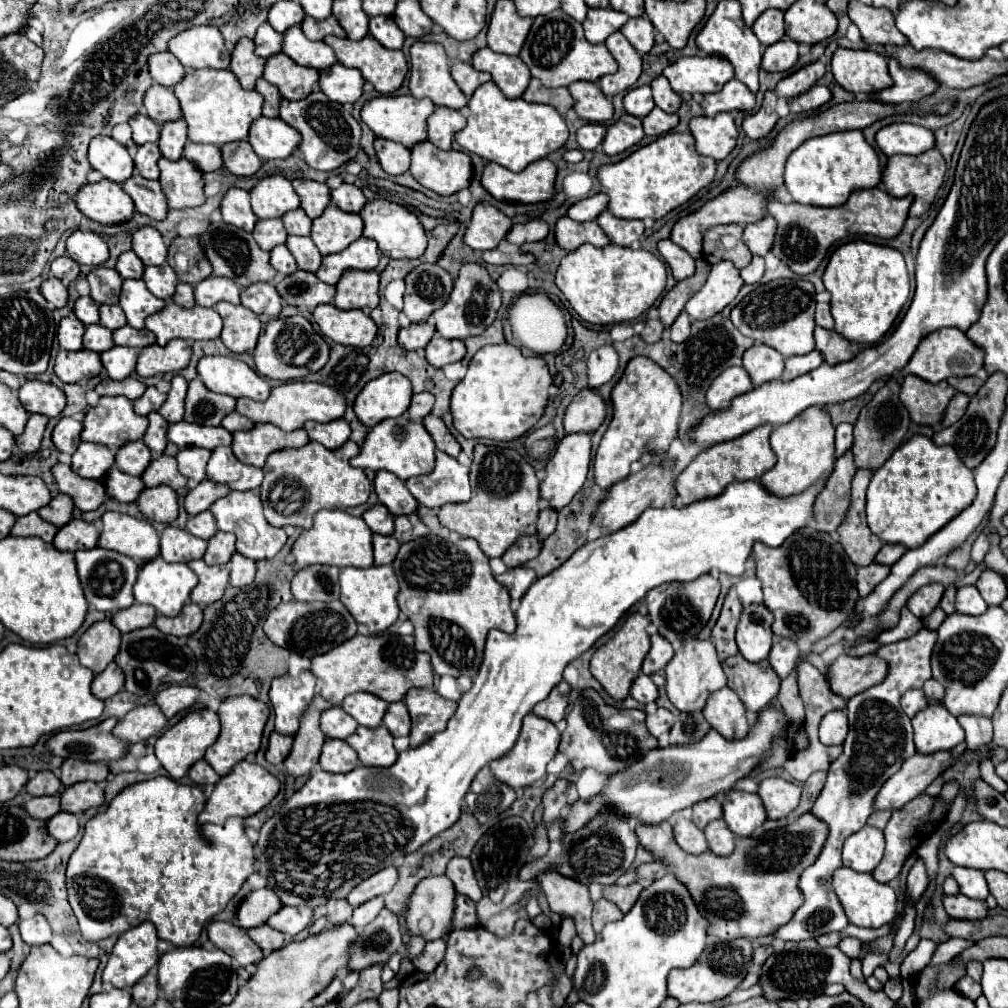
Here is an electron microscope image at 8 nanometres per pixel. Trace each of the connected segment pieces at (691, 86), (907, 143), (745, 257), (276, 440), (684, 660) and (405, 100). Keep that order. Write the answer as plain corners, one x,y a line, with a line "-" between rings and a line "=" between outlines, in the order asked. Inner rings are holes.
721,56
679,58
663,70
663,76
681,96
697,92
711,94
721,90
721,86
733,78
733,66
=
891,124
877,132
877,144
887,154
909,154
917,156
925,150
935,148
935,134
919,124
=
739,224
709,228
703,238
703,258
709,264
729,260
735,264
735,268
745,268
751,262
753,254
749,254
747,246
741,240
741,234
743,228
=
255,424
249,432
233,434
233,454
237,460
261,468
271,452
285,448
301,448
309,442
303,428
293,432
283,432
273,424
=
689,640
683,644
679,652
675,652
675,658
665,668
667,678
667,696
675,708
681,712
695,712
705,706
705,700
711,692
717,692
727,686
725,672
721,668
721,662
717,658
715,646
709,640
=
379,96
363,106
361,118
379,138
399,142
411,150
415,144
427,138
427,118
433,114
433,110
435,106
427,98
417,100
413,96

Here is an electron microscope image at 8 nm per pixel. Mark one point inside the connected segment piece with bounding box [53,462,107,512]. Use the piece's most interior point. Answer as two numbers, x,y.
88,495

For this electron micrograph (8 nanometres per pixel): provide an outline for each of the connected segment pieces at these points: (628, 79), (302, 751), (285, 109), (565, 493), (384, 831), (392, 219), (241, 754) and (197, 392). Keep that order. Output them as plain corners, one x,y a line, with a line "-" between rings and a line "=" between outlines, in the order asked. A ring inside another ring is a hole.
615,32
607,38
605,46
613,54
613,58
619,64
619,70
615,74
603,76
597,84
605,92
605,96
615,96
619,92
625,92
635,86
635,82
641,76
641,54
633,50
633,46
625,40
621,32
=
317,694
309,704
309,708
305,710
305,714
301,716
301,728
295,734
291,754
283,762
287,768
287,774
293,774
295,778
299,778
303,774
309,774
317,766
323,742
327,740
327,736
321,732
319,718
325,712
325,708
331,708
331,706
333,704
325,702
325,698
=
313,90
313,94
309,94
307,98
303,98
299,102
281,100
281,114
279,116
289,126
293,126
295,130
301,132
303,142
301,142
299,150
303,152
305,162
315,170
333,172
341,164
353,160
359,150
361,128
359,128
357,120
351,116
351,112
345,106
325,98
325,94
321,94
321,90
=
591,434
565,436
547,462
547,474
539,486
541,498
549,500
553,510
561,510
585,484
589,462
=
759,480
731,482
717,498
693,502
683,508
649,508
623,530
605,534
599,540
581,546
573,558
553,570
549,578
543,576
531,584
515,614
517,630
513,634
507,636
501,630
489,632
479,674
473,680
473,688
459,700
457,712
449,720
447,730
435,734
429,742
417,748
401,752
397,762
389,768
367,768
359,764
347,774
331,774
325,770
313,772
307,784
297,790
259,830
261,836
255,844
257,872
267,878
267,886
277,892
283,904
317,908
329,900
345,898
345,894
349,894
359,882
385,866
391,866
395,858
421,848
433,836
457,822
461,800
475,774
513,748
523,718
563,680
565,666
607,634
633,604
643,600
651,588
665,582
693,582
695,578
709,574
713,568
729,576
741,576
755,542
765,542
767,546
777,548
793,532
809,524
813,518
813,502
823,486
825,480
815,482
797,496
779,498
765,490
=
367,202
365,208
361,210
361,218
365,222
363,228
363,236
371,238
377,242
379,250
395,260
403,260
403,258
419,258
423,256
425,248
427,248
427,236
423,230
423,224
419,222
419,218
409,212
407,208
403,208
401,204
395,202
=
233,696
227,698
219,706
219,720
221,720
221,734
213,746
205,752
205,760
211,764
211,768
227,776
233,766
241,760
245,760
249,754
255,754
261,748
261,738
263,738
263,728
269,718
269,706
263,704
261,700
255,700
251,696
=
195,378
189,382
185,398
185,422
201,426
219,426
221,420
235,410
235,402
235,398
207,390
205,384

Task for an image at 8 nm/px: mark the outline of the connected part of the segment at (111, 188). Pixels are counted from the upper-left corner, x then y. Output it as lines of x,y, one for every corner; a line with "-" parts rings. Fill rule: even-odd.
111,180
85,184
75,200
79,210
99,224
121,224
131,220
135,212
129,194

